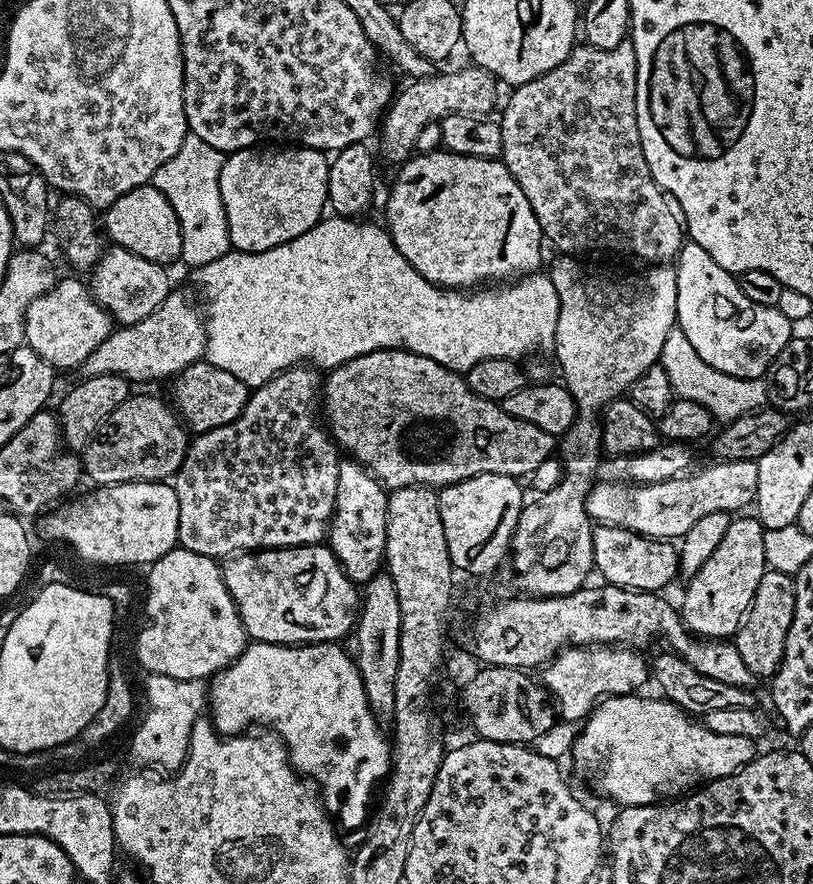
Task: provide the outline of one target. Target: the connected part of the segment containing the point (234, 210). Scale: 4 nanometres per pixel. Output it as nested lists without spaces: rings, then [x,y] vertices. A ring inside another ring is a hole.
[[[257,146],[227,153],[220,189],[233,249],[270,250],[313,228],[325,215],[328,204],[329,163],[325,153],[299,146]]]

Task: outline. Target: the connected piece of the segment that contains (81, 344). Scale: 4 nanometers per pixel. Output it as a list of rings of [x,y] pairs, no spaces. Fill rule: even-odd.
[[[74,277],[57,279],[56,285],[40,298],[30,302],[24,319],[24,344],[38,358],[42,358],[53,369],[79,369],[90,358],[96,346],[102,346],[106,338],[114,331],[114,321],[108,311],[92,296],[91,287]]]

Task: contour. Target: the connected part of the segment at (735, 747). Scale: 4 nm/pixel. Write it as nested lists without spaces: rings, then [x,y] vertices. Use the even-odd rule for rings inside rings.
[[[633,694],[630,696],[610,696],[600,701],[595,708],[592,709],[590,715],[583,721],[580,736],[572,743],[572,751],[570,760],[573,760],[578,767],[586,770],[588,768],[596,768],[600,764],[600,788],[612,800],[621,800],[621,805],[630,804],[654,804],[657,802],[667,801],[669,798],[679,797],[681,794],[687,793],[689,790],[695,789],[697,786],[703,786],[709,780],[717,780],[723,776],[729,776],[738,771],[743,764],[748,764],[758,754],[757,745],[750,738],[734,738],[734,734],[714,734],[714,730],[710,730],[699,719],[690,718],[689,713],[682,711],[677,704],[670,703],[669,700],[657,698],[651,700],[645,694]]]

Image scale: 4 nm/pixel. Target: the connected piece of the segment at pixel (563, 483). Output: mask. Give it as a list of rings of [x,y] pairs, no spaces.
[[[560,254],[555,258],[552,269],[546,272],[554,282],[554,290],[558,290],[560,307],[554,353],[564,375],[562,383],[570,390],[578,415],[558,440],[563,479],[549,492],[525,503],[512,535],[510,564],[512,560],[516,584],[524,591],[521,593],[532,598],[565,596],[589,583],[588,575],[594,572],[594,524],[586,514],[584,498],[602,459],[600,424],[591,416],[595,417],[611,400],[621,399],[642,373],[657,364],[666,334],[677,327],[678,282],[671,263],[645,267],[641,276],[599,280],[584,273],[575,255]]]

